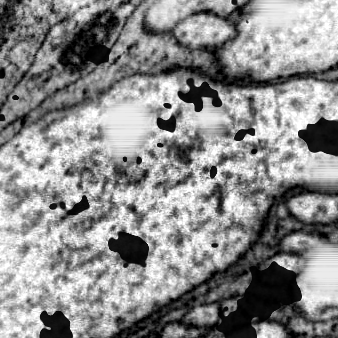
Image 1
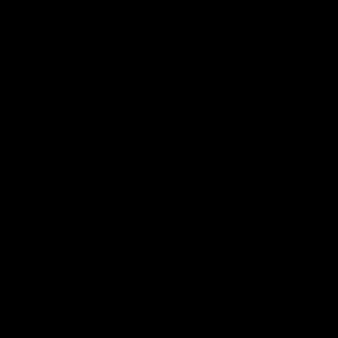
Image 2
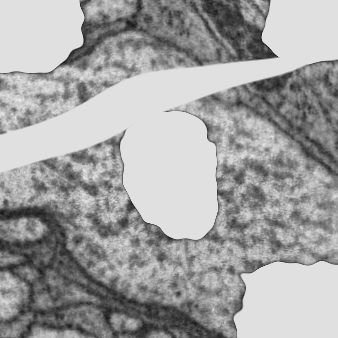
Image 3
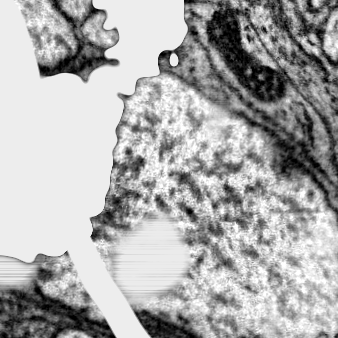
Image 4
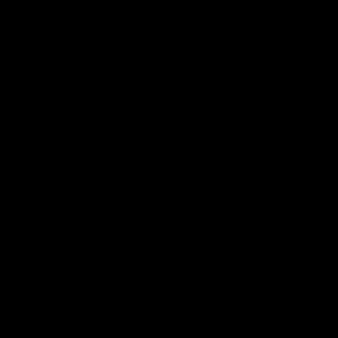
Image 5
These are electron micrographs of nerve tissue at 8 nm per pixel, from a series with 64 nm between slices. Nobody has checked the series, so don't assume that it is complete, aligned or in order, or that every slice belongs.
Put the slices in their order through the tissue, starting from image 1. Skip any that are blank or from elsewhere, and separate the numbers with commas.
1, 3, 4

